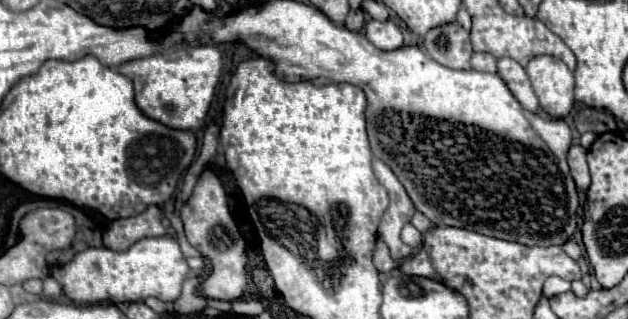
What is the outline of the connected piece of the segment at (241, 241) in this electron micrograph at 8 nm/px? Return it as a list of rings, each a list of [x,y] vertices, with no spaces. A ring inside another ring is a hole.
[[[203,170],[203,174],[199,176],[199,180],[193,188],[191,198],[183,204],[179,216],[183,220],[185,236],[191,242],[191,246],[195,246],[213,264],[211,274],[199,286],[199,290],[201,290],[199,294],[208,299],[227,302],[241,298],[247,288],[247,260],[249,260],[247,242],[231,216],[231,210],[227,206],[225,188],[213,170]]]

